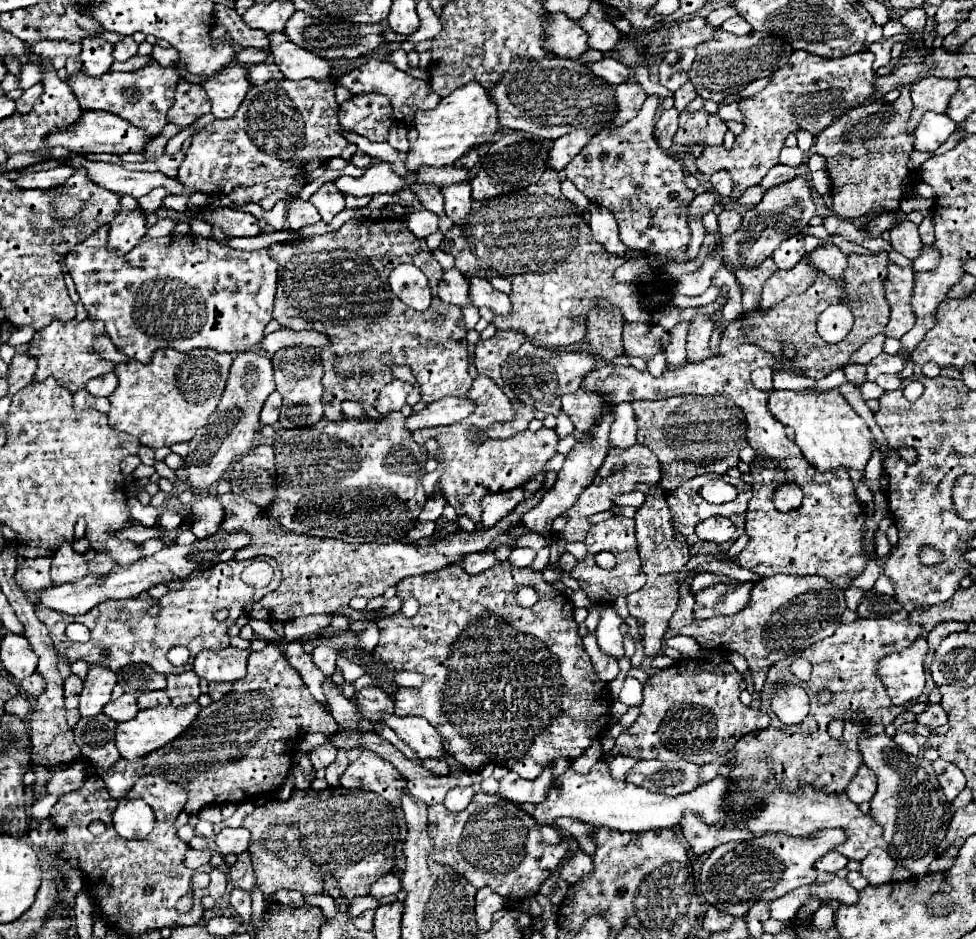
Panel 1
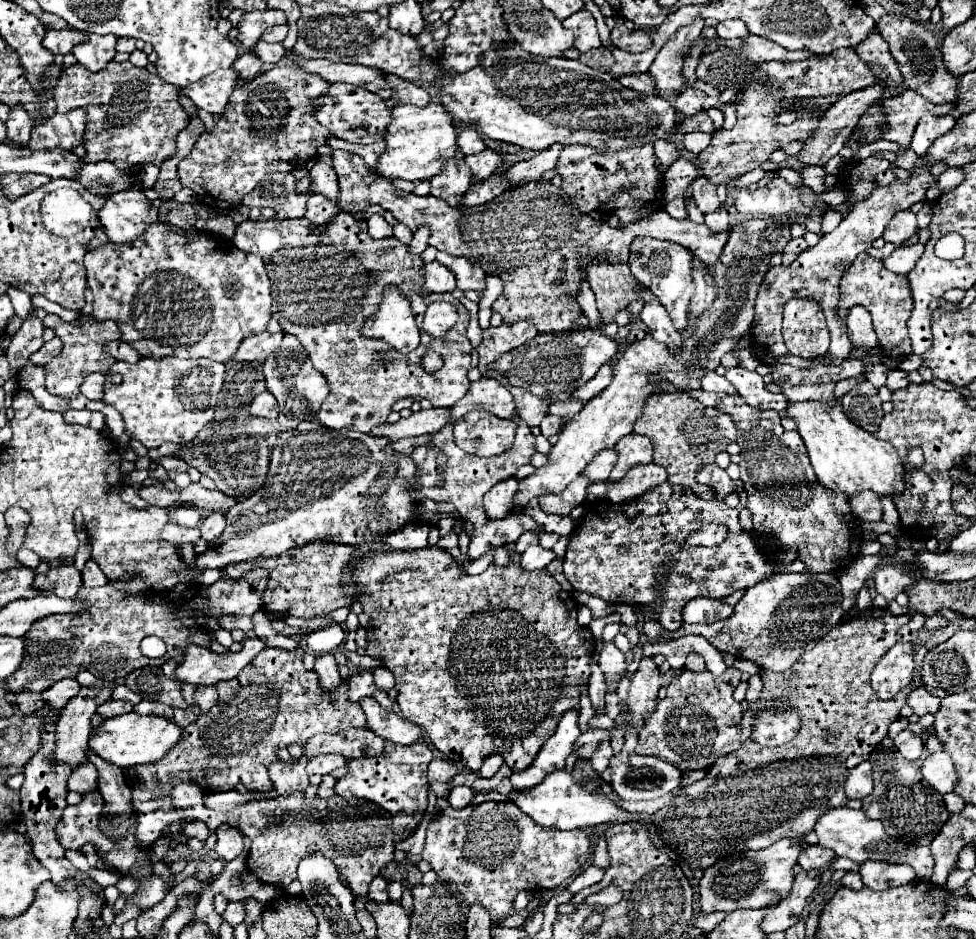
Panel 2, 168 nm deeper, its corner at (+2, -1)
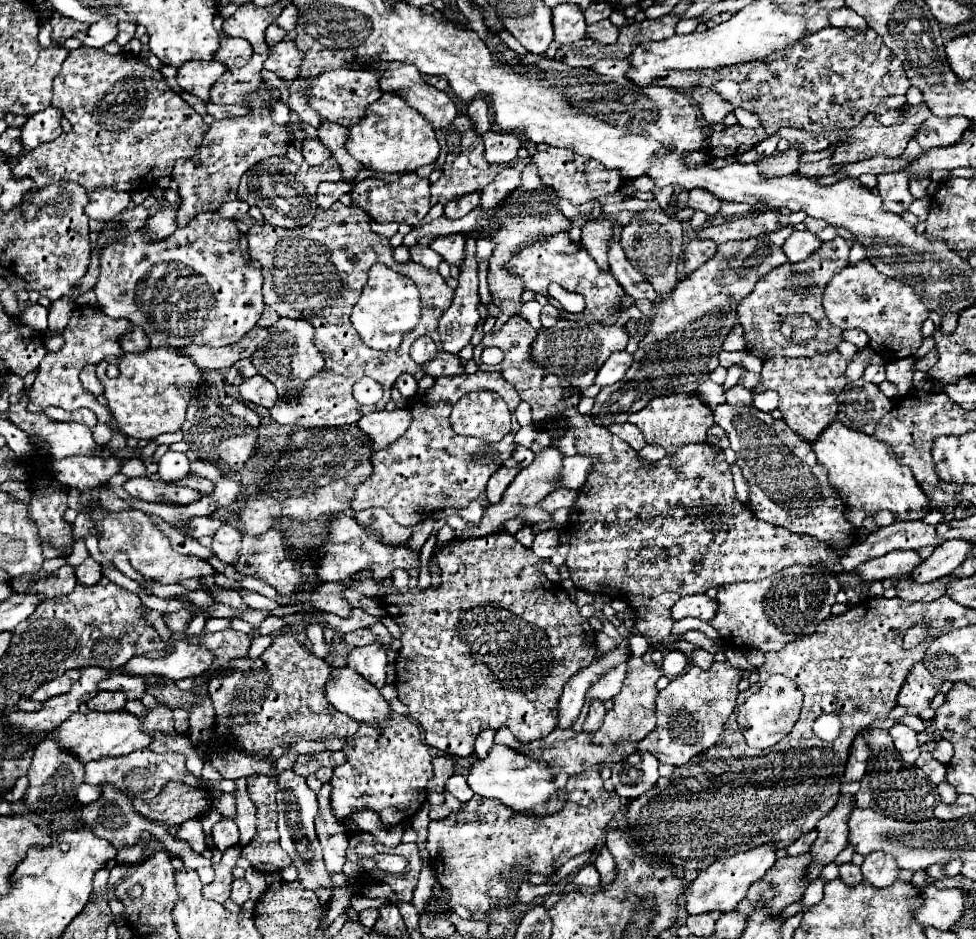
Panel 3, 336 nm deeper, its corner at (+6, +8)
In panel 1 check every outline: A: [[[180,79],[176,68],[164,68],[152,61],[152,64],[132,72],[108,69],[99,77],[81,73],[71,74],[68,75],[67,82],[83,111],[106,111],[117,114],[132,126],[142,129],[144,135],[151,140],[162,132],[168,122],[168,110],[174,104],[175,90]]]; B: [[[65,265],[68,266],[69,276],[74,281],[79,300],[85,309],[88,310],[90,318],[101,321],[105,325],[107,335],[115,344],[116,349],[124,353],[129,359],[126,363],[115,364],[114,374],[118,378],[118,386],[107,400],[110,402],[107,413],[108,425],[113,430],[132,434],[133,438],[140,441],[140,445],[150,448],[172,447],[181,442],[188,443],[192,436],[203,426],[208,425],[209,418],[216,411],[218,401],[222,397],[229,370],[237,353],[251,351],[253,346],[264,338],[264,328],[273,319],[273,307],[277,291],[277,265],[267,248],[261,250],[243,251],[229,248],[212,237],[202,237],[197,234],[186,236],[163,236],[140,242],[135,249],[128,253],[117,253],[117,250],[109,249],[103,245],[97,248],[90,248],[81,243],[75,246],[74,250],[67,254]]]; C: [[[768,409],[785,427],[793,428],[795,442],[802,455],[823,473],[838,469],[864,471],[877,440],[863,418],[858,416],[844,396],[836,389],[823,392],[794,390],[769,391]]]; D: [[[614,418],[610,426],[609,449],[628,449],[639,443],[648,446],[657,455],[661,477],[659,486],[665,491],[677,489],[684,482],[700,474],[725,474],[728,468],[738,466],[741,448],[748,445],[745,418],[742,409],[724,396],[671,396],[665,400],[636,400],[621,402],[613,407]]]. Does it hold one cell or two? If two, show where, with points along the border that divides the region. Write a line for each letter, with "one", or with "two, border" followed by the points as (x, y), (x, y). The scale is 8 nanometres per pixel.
A: one
B: two, border (235, 354), (208, 348), (180, 352), (163, 347), (152, 355), (148, 363), (129, 359)
C: one
D: two, border (631, 403), (636, 423), (637, 442)

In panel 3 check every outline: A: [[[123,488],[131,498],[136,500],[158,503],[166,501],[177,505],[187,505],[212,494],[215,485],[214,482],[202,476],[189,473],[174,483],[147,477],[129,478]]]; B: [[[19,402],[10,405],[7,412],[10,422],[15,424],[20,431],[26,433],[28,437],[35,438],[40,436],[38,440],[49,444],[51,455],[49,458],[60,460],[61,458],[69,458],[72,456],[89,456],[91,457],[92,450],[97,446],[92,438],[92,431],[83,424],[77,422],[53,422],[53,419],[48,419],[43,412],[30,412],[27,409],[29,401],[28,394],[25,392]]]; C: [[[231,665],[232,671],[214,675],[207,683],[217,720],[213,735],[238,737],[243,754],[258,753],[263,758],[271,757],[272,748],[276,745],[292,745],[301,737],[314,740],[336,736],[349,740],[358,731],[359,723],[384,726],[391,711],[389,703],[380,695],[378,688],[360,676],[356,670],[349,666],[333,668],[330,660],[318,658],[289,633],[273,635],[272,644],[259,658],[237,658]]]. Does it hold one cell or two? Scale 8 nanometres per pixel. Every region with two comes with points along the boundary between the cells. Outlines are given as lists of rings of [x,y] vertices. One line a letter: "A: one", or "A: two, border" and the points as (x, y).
A: two, border (172, 484), (191, 487), (201, 498)
B: one
C: two, border (333, 668), (323, 690), (325, 697), (336, 709), (359, 722)

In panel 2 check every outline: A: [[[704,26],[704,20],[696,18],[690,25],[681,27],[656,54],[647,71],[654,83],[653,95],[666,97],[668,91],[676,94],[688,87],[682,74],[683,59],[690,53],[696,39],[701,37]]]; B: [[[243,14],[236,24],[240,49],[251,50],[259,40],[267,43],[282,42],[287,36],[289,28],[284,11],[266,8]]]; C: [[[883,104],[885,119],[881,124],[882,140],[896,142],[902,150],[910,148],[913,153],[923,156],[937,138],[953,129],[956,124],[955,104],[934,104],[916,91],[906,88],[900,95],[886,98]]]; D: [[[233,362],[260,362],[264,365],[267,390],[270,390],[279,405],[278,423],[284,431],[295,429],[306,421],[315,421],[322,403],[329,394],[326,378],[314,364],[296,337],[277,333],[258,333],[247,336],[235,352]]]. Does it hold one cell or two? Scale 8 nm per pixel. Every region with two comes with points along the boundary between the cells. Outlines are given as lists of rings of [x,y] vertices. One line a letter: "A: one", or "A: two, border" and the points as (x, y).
A: one
B: two, border (287, 24), (270, 26), (260, 36), (261, 39)
C: two, border (953, 113), (949, 112), (940, 115), (925, 113), (915, 125), (909, 147)
D: two, border (284, 333), (281, 343), (265, 359), (264, 364)

